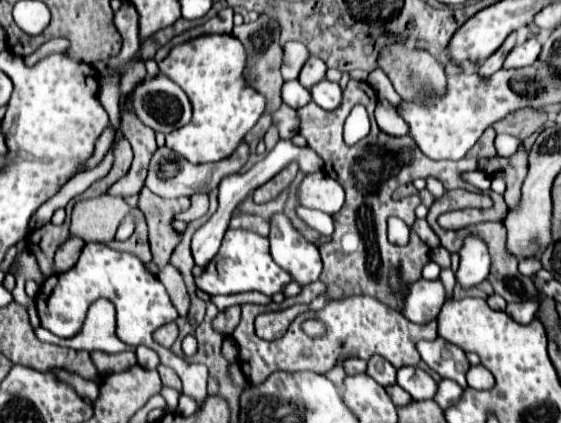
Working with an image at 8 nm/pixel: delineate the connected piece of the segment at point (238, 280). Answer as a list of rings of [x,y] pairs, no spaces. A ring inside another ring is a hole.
[[[230,229],[224,235],[220,251],[216,257],[206,265],[202,277],[198,277],[198,287],[210,295],[232,295],[242,291],[260,291],[264,295],[280,293],[284,283],[290,283],[290,275],[274,263],[268,249],[268,239],[260,237],[252,231],[244,229]],[[258,277],[258,281],[256,281]]]

